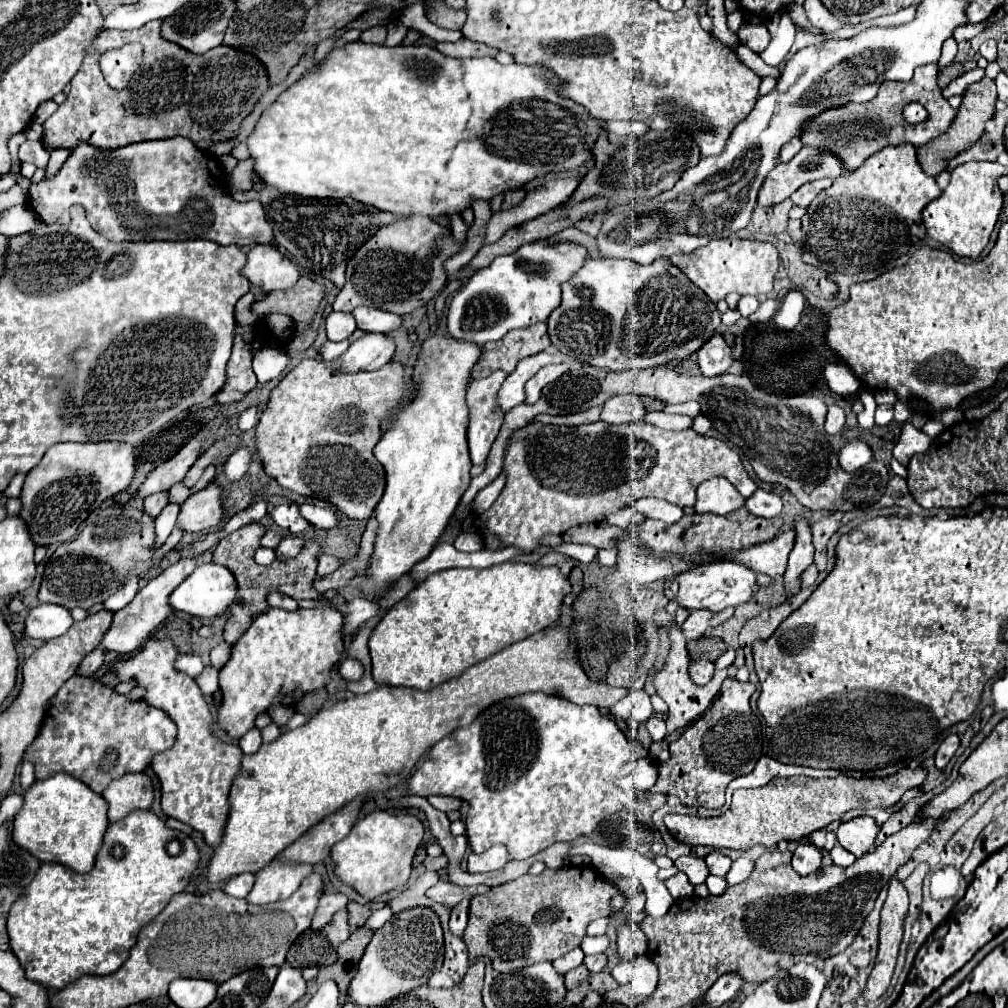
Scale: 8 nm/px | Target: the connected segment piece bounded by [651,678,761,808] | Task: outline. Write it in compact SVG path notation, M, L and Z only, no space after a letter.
M725 678L719 696L711 708L683 730L679 740L669 744L671 758L657 764L659 780L651 788L651 794L677 796L683 806L721 808L725 802L727 784L743 774L749 774L761 758L761 724L749 706L749 698L755 692L751 682L737 682Z

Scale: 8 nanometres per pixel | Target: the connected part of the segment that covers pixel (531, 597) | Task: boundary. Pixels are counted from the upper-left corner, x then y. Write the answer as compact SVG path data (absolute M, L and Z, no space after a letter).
M515 560L483 570L449 568L429 574L401 602L397 602L373 630L369 640L373 680L377 684L409 686L419 690L439 686L505 646L553 626L561 616L561 604L569 592L571 584L557 566L535 566Z

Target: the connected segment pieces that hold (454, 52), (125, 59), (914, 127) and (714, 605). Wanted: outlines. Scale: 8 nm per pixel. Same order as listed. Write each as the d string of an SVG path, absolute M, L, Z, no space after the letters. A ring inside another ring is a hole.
M461 38L459 42L453 42L453 44L437 44L437 50L445 56L453 56L453 58L471 58L471 56L497 56L499 50L497 48L491 48L491 46L485 46L485 44L479 44L479 42L473 42L473 40L467 40L467 38Z
M127 44L117 50L107 50L101 54L99 64L105 80L109 86L123 90L133 76L133 72L139 68L143 58L143 46L141 44Z
M925 64L915 70L915 76L909 82L883 82L877 96L871 102L851 102L849 106L823 110L821 114L817 114L817 118L809 118L809 126L801 130L799 140L803 142L803 146L817 146L817 150L833 150L833 154L841 158L845 170L853 172L869 156L887 146L923 146L925 142L941 136L949 128L949 124L953 124L955 114L957 112L949 106L947 98L941 94L941 88L937 86L937 64ZM909 102L925 106L929 118L919 124L905 122L905 118L901 118L901 110Z
M731 560L705 562L705 564L699 564L687 572L673 576L671 580L667 580L665 586L667 586L667 590L671 590L671 594L665 594L665 596L689 610L719 612L727 606L739 606L739 604L747 602L753 594L753 584L755 584L755 572L743 564L737 564Z

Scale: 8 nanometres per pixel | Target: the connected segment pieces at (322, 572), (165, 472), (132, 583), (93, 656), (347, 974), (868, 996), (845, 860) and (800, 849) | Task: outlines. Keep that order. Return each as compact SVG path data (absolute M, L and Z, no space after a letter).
M321 554L319 556L319 566L317 566L317 576L327 576L333 574L337 568L341 566L341 558L333 556L333 554Z
M203 428L193 440L189 440L171 460L159 464L157 468L153 468L153 472L149 472L149 476L145 478L145 482L141 484L141 488L137 490L137 494L141 498L155 494L155 492L165 492L169 490L173 484L181 482L187 474L187 470L193 466L193 462L197 460L197 456L203 452L203 442L207 440L207 428Z
M125 578L125 582L123 582L121 590L117 590L117 594L111 594L111 596L103 602L105 610L117 612L117 610L125 608L125 606L135 598L135 594L137 594L137 590L139 590L137 582L139 582L137 578Z
M99 648L93 650L91 654L87 654L87 658L83 658L77 674L79 674L79 676L85 676L85 678L87 678L87 676L93 676L93 672L103 664L103 654L105 654L105 652L101 652Z
M359 928L357 932L353 932L349 936L349 940L343 942L337 948L337 962L331 964L331 966L321 966L317 978L307 982L307 994L305 996L313 996L315 990L321 986L321 982L335 980L337 986L339 986L339 992L341 992L341 1004L345 1004L349 984L351 984L351 980L353 980L353 976L357 972L357 964L359 964L363 952L365 952L369 940L371 940L369 930Z
M891 878L887 900L881 908L879 950L877 950L875 966L863 988L865 1002L879 1000L891 984L891 976L895 970L895 960L897 960L901 936L903 936L903 916L907 912L907 906L909 906L909 900L907 900L905 886L897 878Z
M839 844L831 850L831 860L833 860L833 864L839 864L839 866L849 866L849 864L853 864L853 860L855 860L855 856L853 854L849 854L845 848L841 848Z
M801 844L793 852L793 868L801 876L807 876L809 872L817 870L821 866L821 860L823 860L823 854L811 844Z

